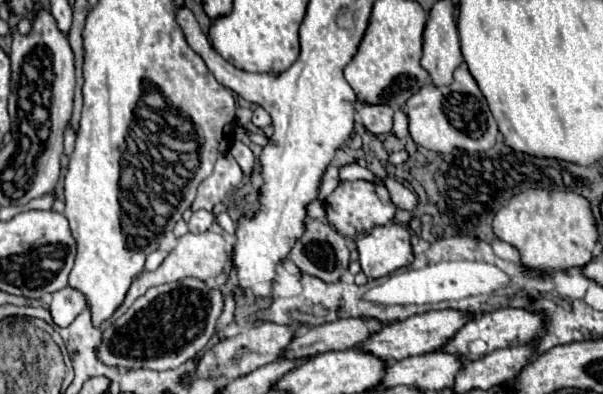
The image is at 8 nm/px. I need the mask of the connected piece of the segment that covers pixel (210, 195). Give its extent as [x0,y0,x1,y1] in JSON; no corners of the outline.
[193,154,243,210]

